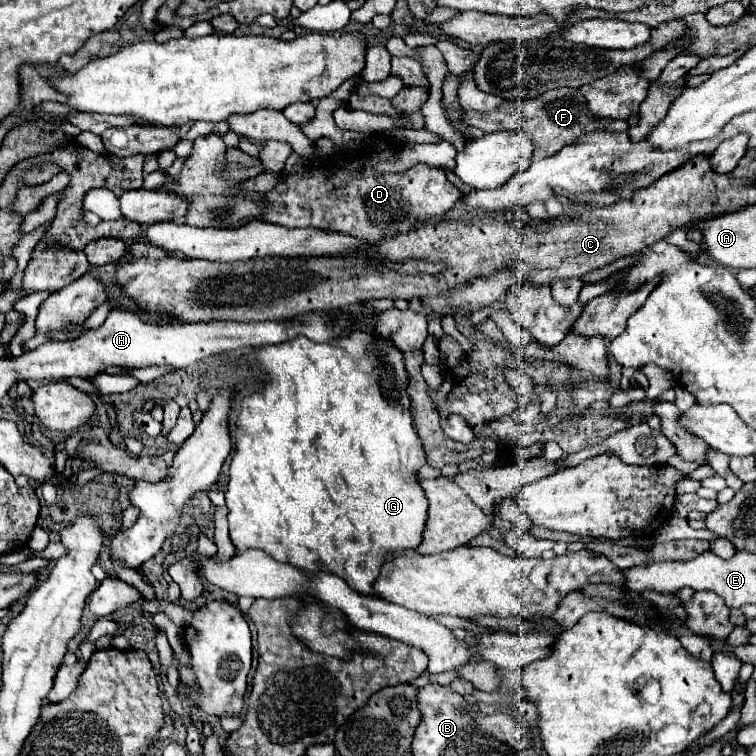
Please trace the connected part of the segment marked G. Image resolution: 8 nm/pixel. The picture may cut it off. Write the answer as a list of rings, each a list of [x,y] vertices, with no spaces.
[[[353,330],[345,338],[335,338],[333,342],[317,344],[309,338],[293,338],[283,344],[255,348],[249,354],[253,366],[269,376],[255,392],[247,394],[241,402],[241,412],[237,418],[237,434],[235,434],[235,456],[231,462],[231,478],[227,484],[225,500],[229,508],[229,534],[237,550],[261,548],[269,556],[279,562],[289,562],[297,568],[305,568],[309,572],[331,572],[341,578],[361,594],[375,594],[373,582],[379,576],[379,566],[387,556],[395,550],[405,552],[413,550],[421,542],[421,534],[427,520],[427,498],[415,480],[415,472],[425,464],[425,452],[421,438],[413,430],[411,420],[411,398],[407,394],[407,370],[403,352],[397,350],[385,338],[377,338],[377,334],[369,334],[369,330]]]

